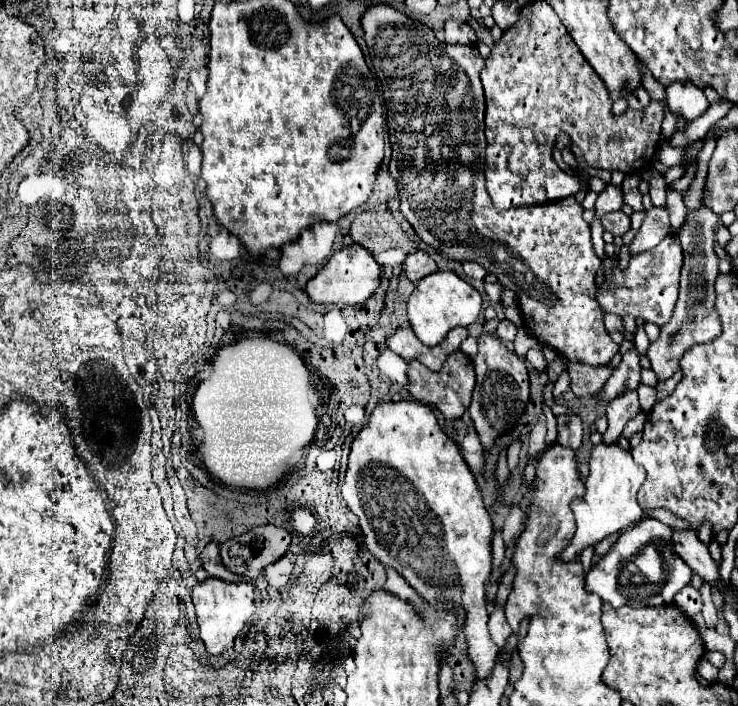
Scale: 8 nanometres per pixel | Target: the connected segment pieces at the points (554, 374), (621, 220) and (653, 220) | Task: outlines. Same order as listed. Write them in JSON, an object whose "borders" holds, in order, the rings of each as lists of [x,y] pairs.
{"borders":[[[[557,356],[554,361],[557,362],[550,363],[547,368],[547,374],[549,377],[548,382],[556,382],[559,375],[565,370],[565,363],[561,362],[563,361],[563,358],[561,356]]],[[[611,211],[611,213],[605,213],[605,215],[601,217],[601,223],[603,223],[605,231],[613,233],[615,237],[627,233],[629,227],[631,227],[631,221],[629,221],[629,217],[627,217],[623,211]]],[[[653,207],[653,209],[645,211],[643,225],[631,243],[631,255],[659,245],[661,239],[667,237],[669,233],[671,233],[671,223],[669,223],[667,207]]]]}

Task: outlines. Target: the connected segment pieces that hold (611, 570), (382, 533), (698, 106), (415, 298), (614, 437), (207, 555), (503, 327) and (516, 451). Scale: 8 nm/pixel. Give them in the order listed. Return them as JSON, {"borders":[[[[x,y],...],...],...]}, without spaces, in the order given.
{"borders":[[[[643,519],[643,521],[635,523],[631,529],[623,531],[623,533],[619,535],[619,539],[611,545],[609,553],[603,555],[603,557],[591,567],[591,571],[587,573],[587,579],[585,579],[585,581],[587,581],[587,589],[593,591],[593,593],[597,593],[603,601],[611,603],[613,607],[621,607],[621,605],[629,605],[629,607],[643,607],[643,605],[645,605],[645,607],[647,607],[647,605],[651,607],[651,605],[655,605],[655,607],[659,607],[659,605],[671,603],[673,597],[675,597],[685,585],[691,583],[693,569],[691,569],[687,563],[685,563],[685,569],[681,569],[683,565],[679,565],[679,569],[675,569],[675,571],[679,571],[679,573],[669,573],[669,571],[665,569],[667,581],[663,583],[663,587],[661,587],[659,593],[635,593],[635,583],[633,583],[633,581],[629,583],[629,563],[631,563],[631,559],[635,557],[635,551],[639,551],[643,545],[647,545],[647,543],[651,543],[651,541],[667,541],[667,539],[671,539],[671,535],[673,535],[673,527],[669,527],[669,525],[665,525],[665,523],[657,521],[657,519]]],[[[415,399],[381,401],[351,445],[341,495],[347,507],[359,517],[365,545],[377,561],[399,571],[423,599],[449,597],[467,607],[467,621],[463,627],[467,635],[467,653],[475,665],[475,675],[487,677],[499,653],[499,647],[491,641],[487,631],[489,613],[485,609],[485,591],[493,569],[493,525],[459,445],[443,433],[433,409]]],[[[675,81],[665,87],[665,99],[669,103],[669,109],[673,115],[681,115],[687,121],[697,119],[703,115],[709,107],[707,97],[703,95],[703,89],[693,85],[691,81]]],[[[435,271],[417,283],[407,301],[407,317],[417,339],[427,347],[433,347],[441,343],[453,327],[467,327],[475,323],[481,311],[481,303],[481,293],[459,275],[453,271]]],[[[627,391],[619,399],[613,399],[607,405],[607,413],[605,413],[609,419],[609,427],[603,433],[603,443],[617,445],[627,421],[639,413],[641,413],[641,407],[639,407],[639,399],[637,399],[637,391]]],[[[211,543],[205,547],[205,551],[201,553],[201,563],[203,563],[203,569],[209,573],[209,577],[217,577],[221,581],[243,581],[245,579],[245,575],[227,571],[227,567],[223,565],[223,561],[219,557],[217,543]]],[[[501,319],[499,325],[497,325],[497,337],[499,337],[501,341],[513,341],[515,335],[517,335],[517,327],[515,327],[511,321]]],[[[514,439],[509,449],[507,450],[507,462],[510,472],[514,472],[517,469],[520,462],[520,450],[521,444],[517,439]]]]}

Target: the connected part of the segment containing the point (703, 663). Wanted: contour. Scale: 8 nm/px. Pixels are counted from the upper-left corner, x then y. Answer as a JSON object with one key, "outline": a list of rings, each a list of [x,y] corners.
{"outline":[[[701,659],[701,661],[699,661],[697,671],[699,671],[699,675],[701,675],[705,681],[709,681],[709,683],[713,683],[713,681],[717,679],[717,673],[719,673],[719,669],[717,669],[715,665],[711,665],[707,659]]]}

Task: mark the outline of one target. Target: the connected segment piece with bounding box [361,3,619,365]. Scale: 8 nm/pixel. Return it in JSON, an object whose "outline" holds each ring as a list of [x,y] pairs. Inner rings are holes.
{"outline":[[[383,3],[365,9],[361,17],[361,27],[365,31],[373,69],[379,77],[387,107],[387,125],[393,149],[391,173],[399,181],[401,213],[413,225],[415,233],[439,255],[455,261],[475,261],[485,267],[487,273],[497,275],[499,283],[505,289],[515,291],[517,305],[523,313],[523,323],[539,343],[553,347],[561,355],[587,365],[609,365],[613,355],[619,351],[619,345],[609,337],[603,325],[603,311],[595,301],[595,275],[599,271],[601,259],[593,251],[591,227],[583,221],[583,205],[575,199],[575,195],[571,195],[539,207],[497,211],[483,187],[481,155],[487,143],[483,135],[485,99],[479,73],[485,69],[485,59],[479,55],[477,45],[441,43],[431,27],[425,27],[423,23]],[[413,25],[421,27],[421,35],[417,29],[417,37],[413,37]],[[407,119],[423,125],[423,131],[407,133]]]}

